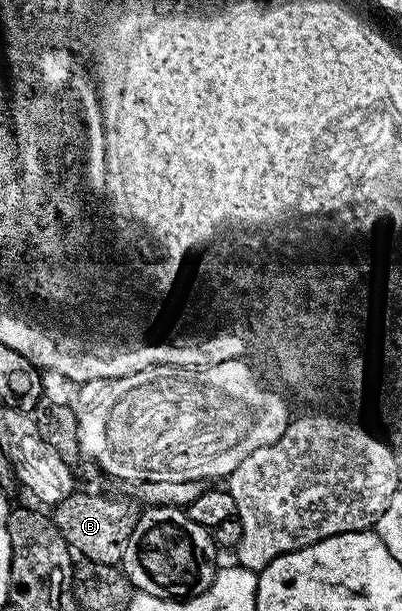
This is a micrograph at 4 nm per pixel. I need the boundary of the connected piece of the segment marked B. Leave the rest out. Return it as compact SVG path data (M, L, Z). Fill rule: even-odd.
M70 495L65 501L54 504L53 518L61 537L65 537L72 552L78 553L83 559L97 561L101 565L122 564L125 553L129 549L129 537L133 537L133 529L137 525L141 514L141 507L134 498L114 499L111 495Z

